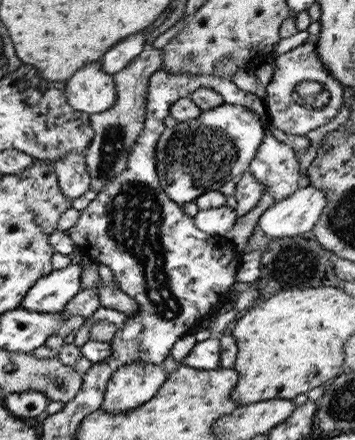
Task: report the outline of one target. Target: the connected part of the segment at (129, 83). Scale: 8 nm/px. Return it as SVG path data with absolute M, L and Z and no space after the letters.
M144 49L127 67L113 75L117 92L116 102L111 109L89 114L89 123L94 131L94 138L86 149L85 163L90 174L90 189L97 193L104 191L104 186L126 170L130 148L145 128L147 112L147 94L150 77L162 64L162 49Z

